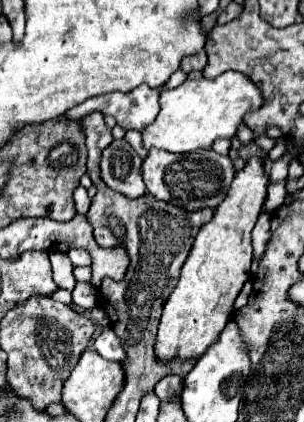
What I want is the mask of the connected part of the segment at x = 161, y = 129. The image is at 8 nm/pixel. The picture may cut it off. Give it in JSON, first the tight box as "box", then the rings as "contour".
{"box":[142,71,262,153],"contour":[[[226,71],[216,79],[186,79],[176,89],[162,89],[160,113],[142,133],[144,147],[156,147],[170,153],[192,153],[210,149],[216,139],[232,139],[244,123],[244,115],[260,109],[262,91],[254,81],[238,71]]]}

